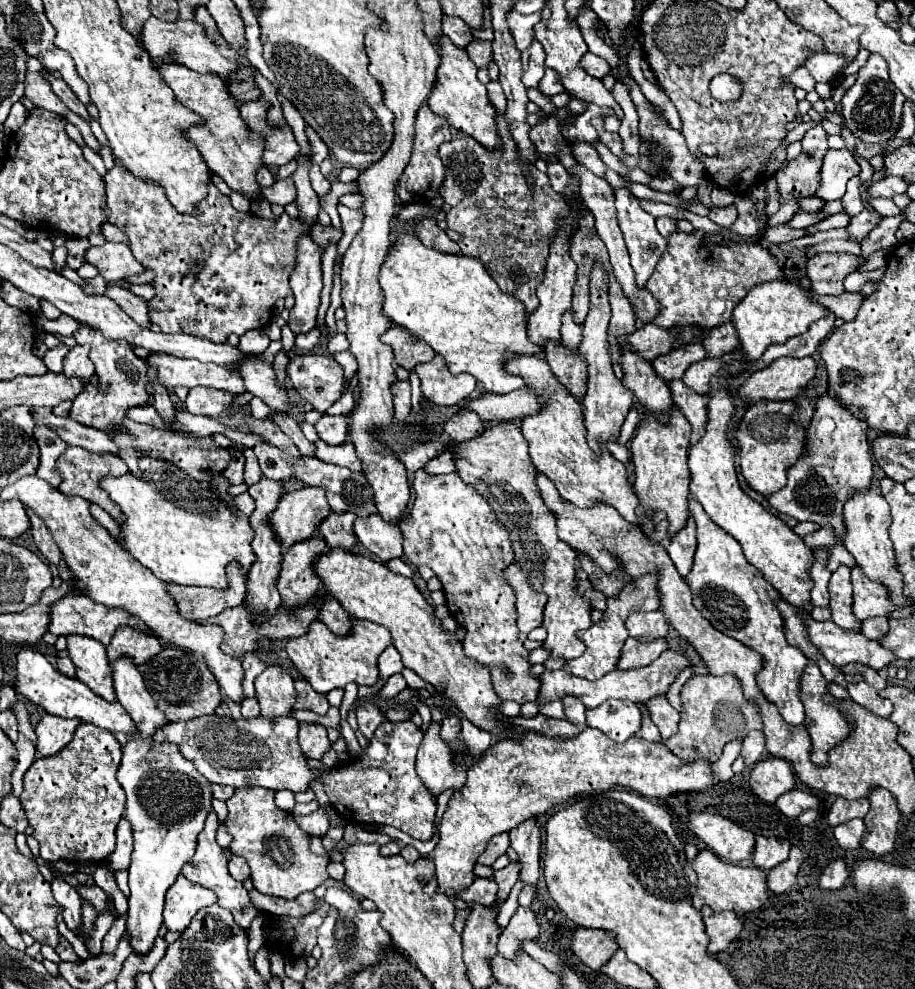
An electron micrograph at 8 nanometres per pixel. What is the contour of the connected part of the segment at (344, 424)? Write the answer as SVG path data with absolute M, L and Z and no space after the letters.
M346 414L322 416L314 426L316 426L320 440L324 440L328 444L344 444L346 442L346 434L348 434L348 416Z

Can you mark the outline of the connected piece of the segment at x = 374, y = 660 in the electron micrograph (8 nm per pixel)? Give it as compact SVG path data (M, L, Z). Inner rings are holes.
M352 616L352 630L346 636L338 636L326 628L322 622L314 622L310 630L302 638L288 638L286 640L286 654L298 668L300 676L310 682L310 686L326 694L332 688L344 688L348 682L356 682L360 686L372 686L378 682L378 656L370 646L366 646L366 638L382 638L382 630L378 630L378 624L372 624L370 620L360 620Z

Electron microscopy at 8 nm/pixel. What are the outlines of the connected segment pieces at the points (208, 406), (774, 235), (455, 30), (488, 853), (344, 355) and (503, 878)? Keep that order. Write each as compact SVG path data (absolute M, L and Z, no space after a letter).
M194 388L190 390L186 398L186 410L192 414L204 414L204 416L222 416L226 412L226 406L236 398L238 394L226 394L224 390L210 390L210 388Z
M786 224L768 228L768 230L764 232L764 240L770 242L770 244L788 242L788 240L792 240L792 238L800 238L800 236L804 236L804 230L792 230L792 228L788 228Z
M442 16L442 32L460 48L468 46L468 42L472 40L472 32L470 26L466 26L466 22L462 22L460 18L454 16Z
M496 834L494 838L490 838L486 850L478 856L478 864L486 864L490 866L498 856L502 856L506 852L506 848L510 846L510 840L508 840L508 834Z
M346 350L346 352L340 352L334 356L334 360L344 368L344 374L346 374L346 382L350 382L356 374L356 358Z
M512 862L512 864L508 864L506 868L494 872L494 882L498 884L498 902L494 902L494 906L490 906L494 912L500 910L500 904L508 898L512 886L518 882L518 870L520 870L518 864Z

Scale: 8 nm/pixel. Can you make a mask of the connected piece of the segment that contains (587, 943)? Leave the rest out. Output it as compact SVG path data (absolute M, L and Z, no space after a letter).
M578 928L572 938L572 950L588 968L600 970L618 950L618 942L608 930Z

